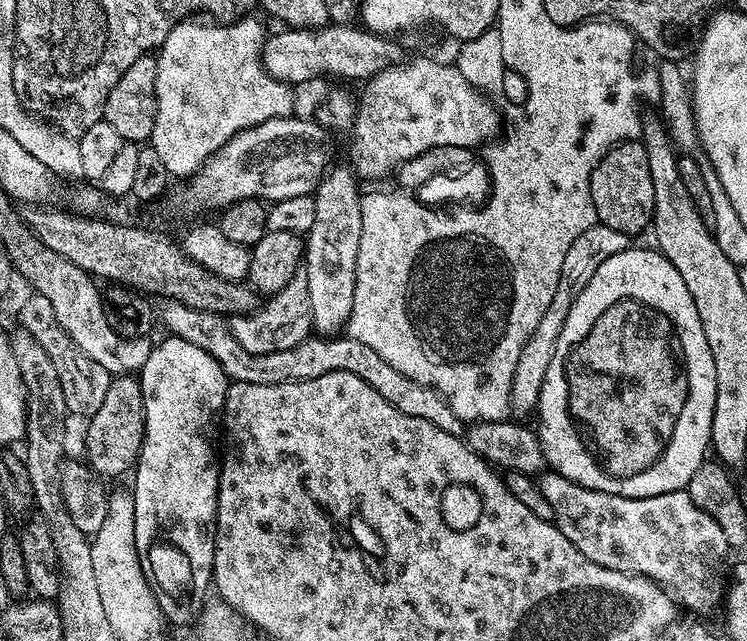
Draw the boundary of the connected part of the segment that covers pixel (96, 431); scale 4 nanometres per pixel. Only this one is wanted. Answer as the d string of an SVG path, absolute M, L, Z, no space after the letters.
M113 375L108 381L106 399L102 407L87 421L88 433L84 444L88 447L86 463L97 476L120 476L131 469L144 441L144 403L140 393L140 381L135 375Z

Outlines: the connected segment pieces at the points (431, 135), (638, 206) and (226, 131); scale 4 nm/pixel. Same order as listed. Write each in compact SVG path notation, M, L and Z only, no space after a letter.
M428 56L407 60L382 70L363 85L364 97L361 95L358 100L358 111L350 129L352 145L348 148L348 156L352 159L351 171L357 177L376 180L391 172L393 175L410 158L418 158L418 154L426 154L426 150L438 146L462 146L475 150L479 144L495 141L501 131L502 116L500 118L495 106L488 101L491 99L466 82L451 63L439 64Z
M624 140L615 144L596 164L590 178L590 197L593 198L596 219L601 224L618 230L629 238L636 238L639 232L648 232L654 214L654 182L650 179L650 162L646 162L646 150L640 140Z
M249 14L247 16L241 16L238 20L220 23L209 22L204 18L189 18L183 20L178 26L174 26L174 30L170 30L170 34L166 34L164 43L160 45L158 55L156 56L156 65L158 66L158 78L156 79L156 117L154 118L154 130L152 131L151 143L156 148L159 157L162 158L162 163L166 166L169 177L176 178L176 176L185 176L185 178L191 178L195 176L196 171L219 148L226 146L226 142L230 142L239 132L246 132L267 120L275 119L276 116L293 115L292 88L285 81L274 78L264 69L262 53L264 51L266 31L264 32L263 26L254 17L255 15Z

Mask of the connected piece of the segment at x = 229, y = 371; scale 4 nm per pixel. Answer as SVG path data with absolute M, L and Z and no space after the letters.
M168 300L165 305L161 312L159 309L158 316L164 319L167 331L206 350L206 354L213 356L218 366L222 366L229 381L238 384L281 384L291 380L322 378L322 374L331 372L349 372L378 390L378 394L382 394L382 398L386 398L390 406L402 410L402 414L426 418L426 422L434 422L434 426L438 426L438 430L446 430L446 434L461 435L462 421L458 414L454 414L454 410L450 410L442 394L438 394L430 386L414 382L414 378L406 378L406 374L398 374L398 370L394 370L394 366L390 366L386 358L378 358L378 354L374 354L370 346L358 342L353 336L337 334L331 338L309 338L290 350L278 350L274 354L252 354L238 342L229 321L223 315L203 312L179 304L177 300Z

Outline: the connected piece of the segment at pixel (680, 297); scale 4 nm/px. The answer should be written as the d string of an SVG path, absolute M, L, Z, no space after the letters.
M629 246L622 250L622 254L614 254L614 258L606 258L606 262L598 266L594 278L586 282L586 290L578 294L566 322L562 323L557 350L546 369L545 381L542 382L538 407L538 435L547 467L578 486L606 494L618 494L622 498L654 498L658 494L687 489L690 478L694 478L698 466L704 463L710 452L710 425L714 418L715 401L714 354L710 354L706 330L702 330L702 318L698 318L698 306L694 306L694 298L690 298L690 290L686 290L682 274L678 274L678 270L674 270L670 261L655 247Z

